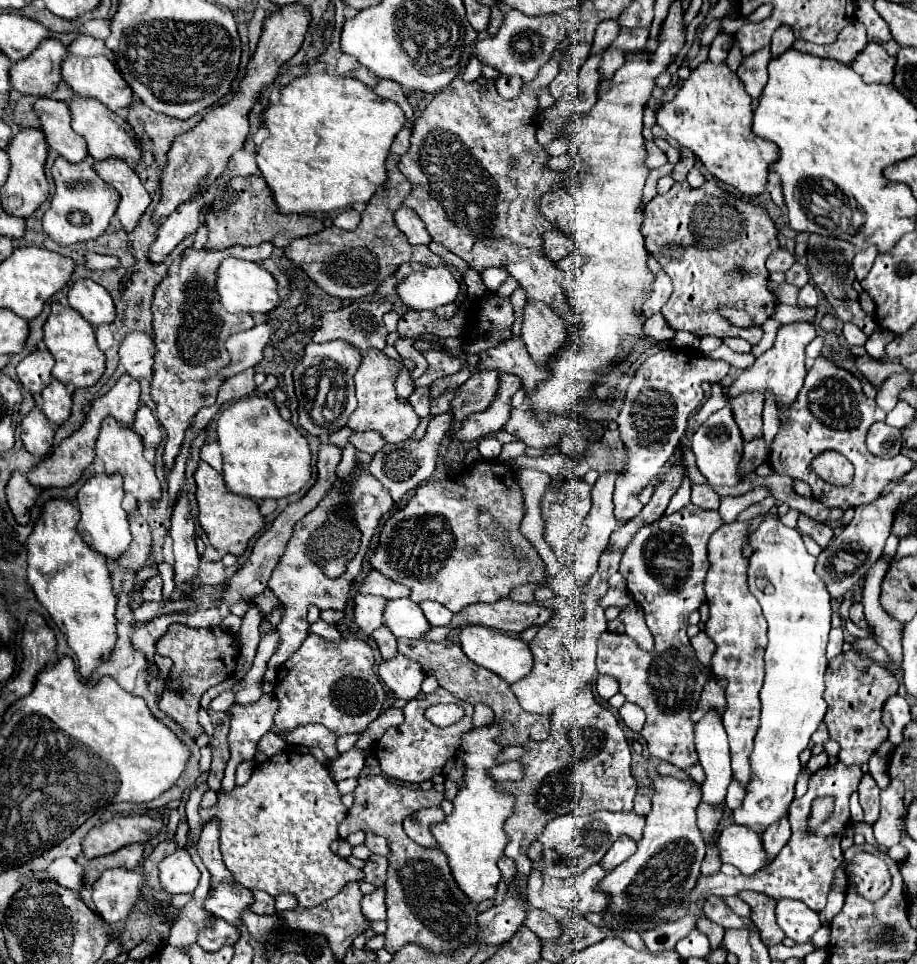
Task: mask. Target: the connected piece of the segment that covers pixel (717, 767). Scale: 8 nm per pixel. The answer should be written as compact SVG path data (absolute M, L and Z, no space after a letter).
M715 708L695 724L695 750L699 764L705 772L705 782L701 784L703 802L717 808L723 804L727 788L733 780L729 766L729 744L727 734L721 724L721 716Z

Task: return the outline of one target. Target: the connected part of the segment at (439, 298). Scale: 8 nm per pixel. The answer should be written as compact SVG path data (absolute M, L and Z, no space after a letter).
M427 266L421 272L413 272L411 276L407 276L399 286L397 286L397 294L399 298L415 310L435 310L437 306L443 304L451 304L457 300L459 294L459 282L455 280L455 276L451 274L451 270L447 266Z

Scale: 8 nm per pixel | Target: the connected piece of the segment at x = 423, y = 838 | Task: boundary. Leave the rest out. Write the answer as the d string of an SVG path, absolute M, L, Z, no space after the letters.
M425 808L419 810L419 814L413 814L405 820L405 832L411 840L415 840L419 846L425 848L439 848L437 840L431 834L431 826L445 820L445 814L441 808Z

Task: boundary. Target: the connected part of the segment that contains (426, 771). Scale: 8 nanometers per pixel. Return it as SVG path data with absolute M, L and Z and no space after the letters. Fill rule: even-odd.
M437 688L433 694L427 694L427 698L423 700L411 700L407 702L407 706L403 708L405 712L405 722L401 726L395 726L395 728L389 728L383 738L377 742L377 746L373 748L375 756L379 758L381 762L381 770L385 776L393 778L393 780L399 780L399 782L425 782L425 780L431 780L433 776L441 774L443 772L443 766L449 758L457 756L457 750L461 746L461 736L465 732L471 730L471 716L473 716L473 706L463 702L463 700L455 700L455 696L451 696L447 690L443 688ZM443 702L451 702L451 704L457 704L463 708L465 716L447 726L447 728L439 728L435 726L433 722L429 722L425 718L425 710L433 704L443 704Z

